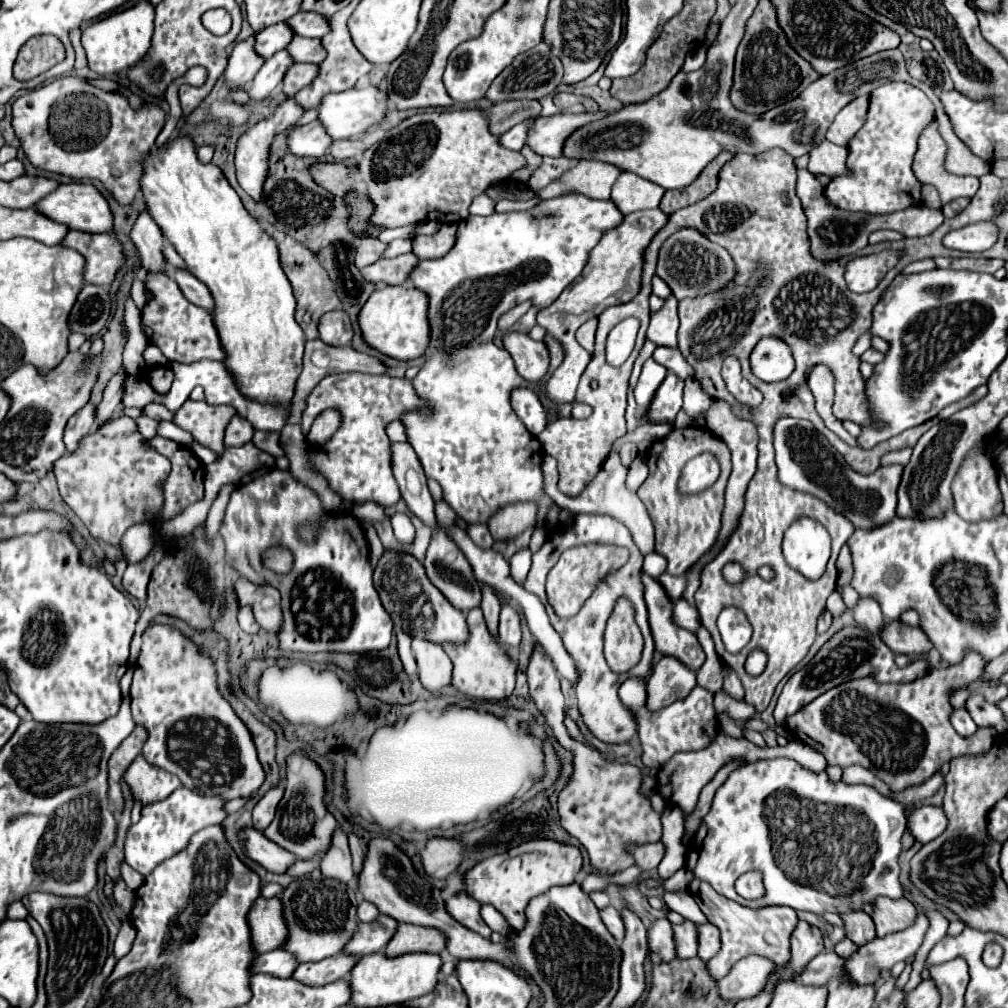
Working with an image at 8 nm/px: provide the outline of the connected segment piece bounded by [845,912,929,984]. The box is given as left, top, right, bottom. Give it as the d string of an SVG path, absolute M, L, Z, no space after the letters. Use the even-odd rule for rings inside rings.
M919 912L915 924L907 930L859 946L845 960L845 964L851 964L851 980L857 984L875 984L875 978L879 978L883 970L889 970L899 960L911 958L919 950L927 928L929 920Z

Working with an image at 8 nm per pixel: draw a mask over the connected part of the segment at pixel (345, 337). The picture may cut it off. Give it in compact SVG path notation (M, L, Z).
M333 310L319 320L319 340L329 346L347 346L353 338L353 326L343 310Z

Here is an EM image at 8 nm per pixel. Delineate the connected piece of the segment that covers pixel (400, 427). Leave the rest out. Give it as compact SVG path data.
M395 420L387 426L387 436L391 442L407 442L407 434L405 434L405 424L401 420Z

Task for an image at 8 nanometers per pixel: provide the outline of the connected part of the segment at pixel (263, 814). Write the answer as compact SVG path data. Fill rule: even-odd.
M275 786L255 804L255 808L253 808L253 828L263 832L271 824L281 796L283 796L283 786Z

